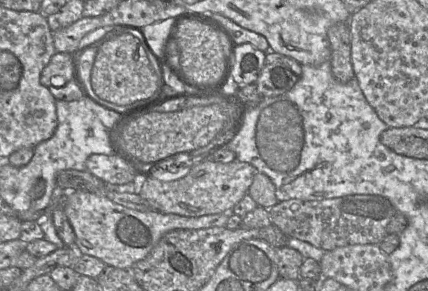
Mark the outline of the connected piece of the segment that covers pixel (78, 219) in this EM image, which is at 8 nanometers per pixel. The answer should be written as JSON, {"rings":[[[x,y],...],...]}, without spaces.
{"rings":[[[69,191],[64,198],[63,210],[75,233],[74,247],[81,254],[96,257],[106,266],[119,269],[130,269],[136,262],[144,259],[170,231],[224,227],[232,213],[186,217],[157,210],[143,212],[126,208],[103,195],[88,191]]]}

